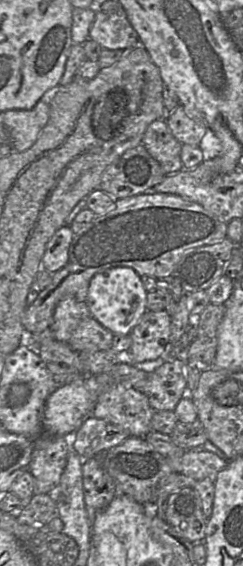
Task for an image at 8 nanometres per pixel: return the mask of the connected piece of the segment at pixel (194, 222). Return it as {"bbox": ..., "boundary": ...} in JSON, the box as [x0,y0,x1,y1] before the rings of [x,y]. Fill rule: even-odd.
{"bbox":[22,192,227,336],"boundary":[[[149,192],[144,193],[141,195],[126,197],[122,199],[115,200],[114,207],[105,215],[103,216],[95,216],[93,221],[89,223],[89,225],[83,229],[83,231],[79,234],[74,234],[74,238],[70,244],[69,251],[68,251],[68,262],[66,265],[59,271],[52,274],[51,282],[39,292],[36,299],[33,303],[25,309],[24,313],[22,314],[22,325],[24,330],[32,336],[38,336],[40,333],[44,332],[45,330],[49,330],[51,324],[53,323],[53,314],[57,304],[66,297],[73,297],[79,302],[85,302],[87,299],[88,287],[90,280],[92,277],[100,272],[103,272],[107,269],[115,268],[115,267],[129,267],[133,269],[140,277],[148,276],[154,279],[166,279],[171,275],[175,274],[178,265],[182,258],[189,254],[196,248],[212,245],[219,243],[227,238],[227,224],[220,221],[214,214],[207,211],[203,208],[202,205],[183,198],[181,196],[175,194],[165,194],[165,193],[157,193],[157,192]]]}

